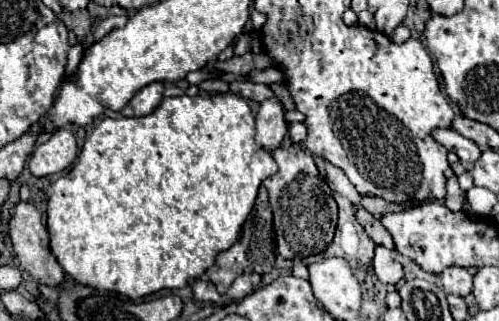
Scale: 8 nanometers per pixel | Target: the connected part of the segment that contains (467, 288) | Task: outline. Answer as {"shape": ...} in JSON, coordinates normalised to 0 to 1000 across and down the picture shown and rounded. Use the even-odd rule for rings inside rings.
{"shape":[[[902,829],[882,854],[882,866],[886,866],[894,916],[910,916],[910,922],[930,928],[930,922],[938,922],[946,910],[946,854],[934,835]]]}

